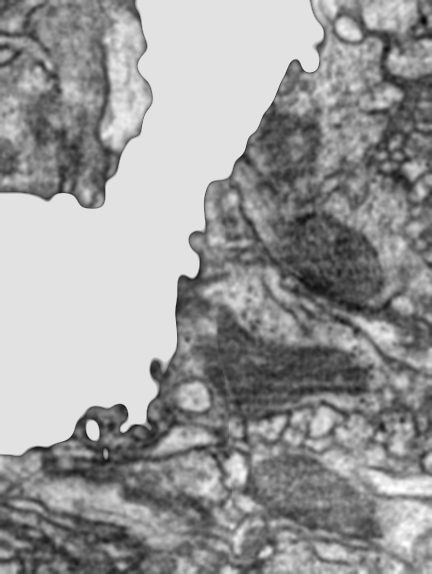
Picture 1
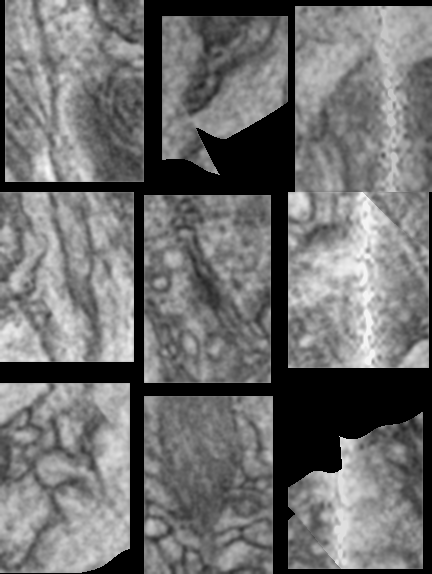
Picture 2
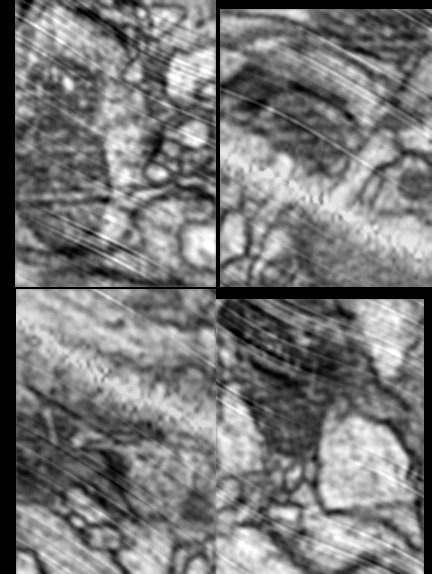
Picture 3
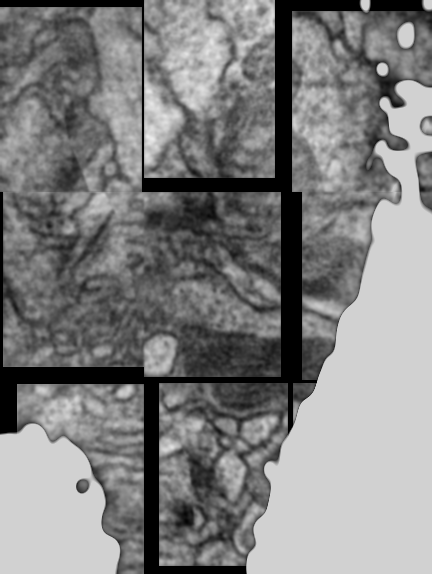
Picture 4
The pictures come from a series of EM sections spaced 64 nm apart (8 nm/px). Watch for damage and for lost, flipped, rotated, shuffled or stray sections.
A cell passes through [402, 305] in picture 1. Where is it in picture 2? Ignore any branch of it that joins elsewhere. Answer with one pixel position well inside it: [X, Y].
[397, 451]

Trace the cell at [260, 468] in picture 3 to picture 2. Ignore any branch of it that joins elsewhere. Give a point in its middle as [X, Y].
[9, 524]

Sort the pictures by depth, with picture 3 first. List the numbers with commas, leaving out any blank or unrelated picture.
3, 2, 4, 1

